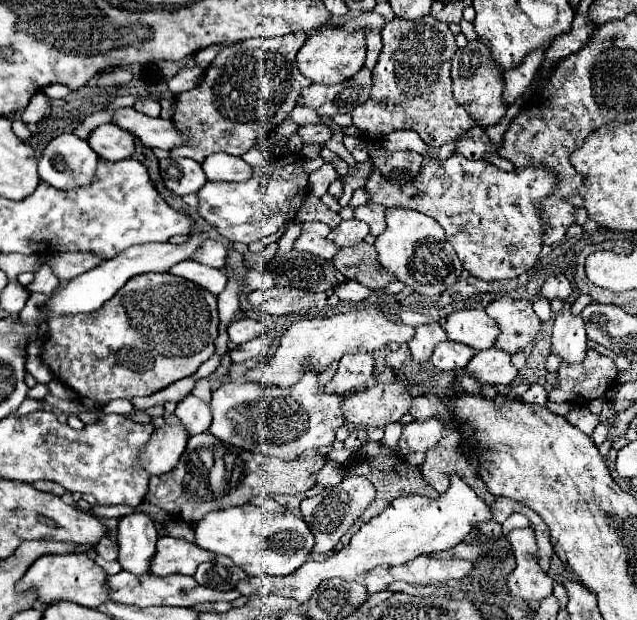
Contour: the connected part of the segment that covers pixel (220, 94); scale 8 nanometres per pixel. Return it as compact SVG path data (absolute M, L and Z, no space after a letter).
M288 33L274 39L248 39L224 47L206 69L202 83L192 91L176 95L176 113L172 121L180 131L184 131L190 137L190 143L186 147L172 149L170 157L190 157L202 163L208 155L220 151L230 155L242 155L250 147L254 147L258 139L266 137L272 129L276 129L296 107L302 89L310 85L310 81L302 77L296 67L296 53L304 45L304 41L306 33Z

